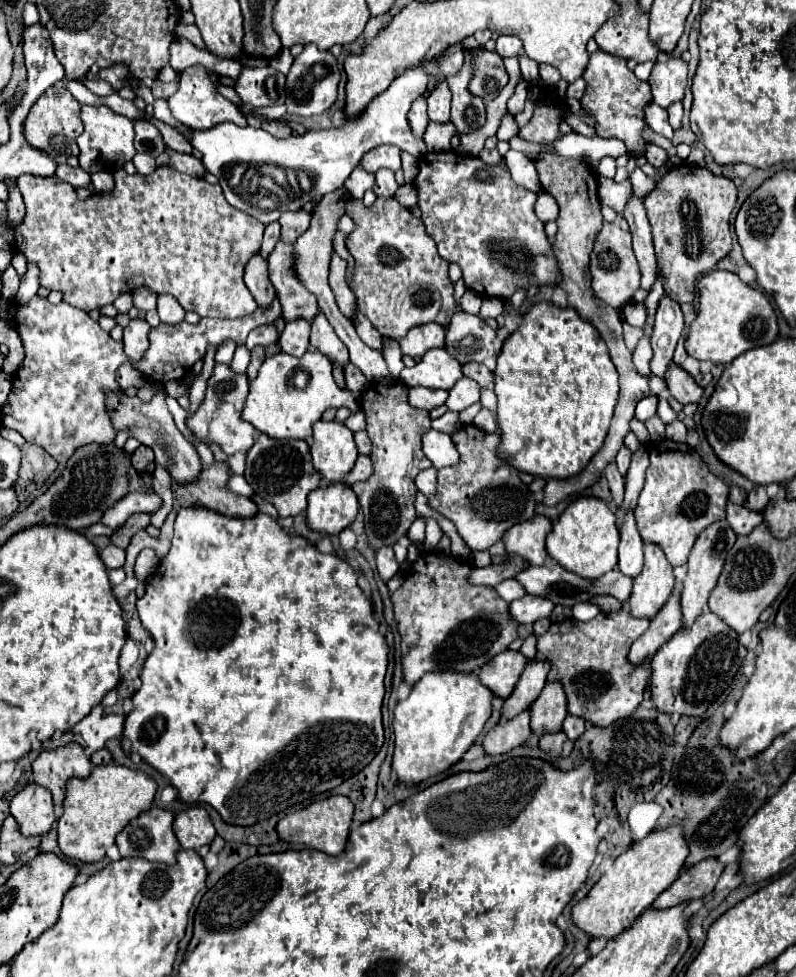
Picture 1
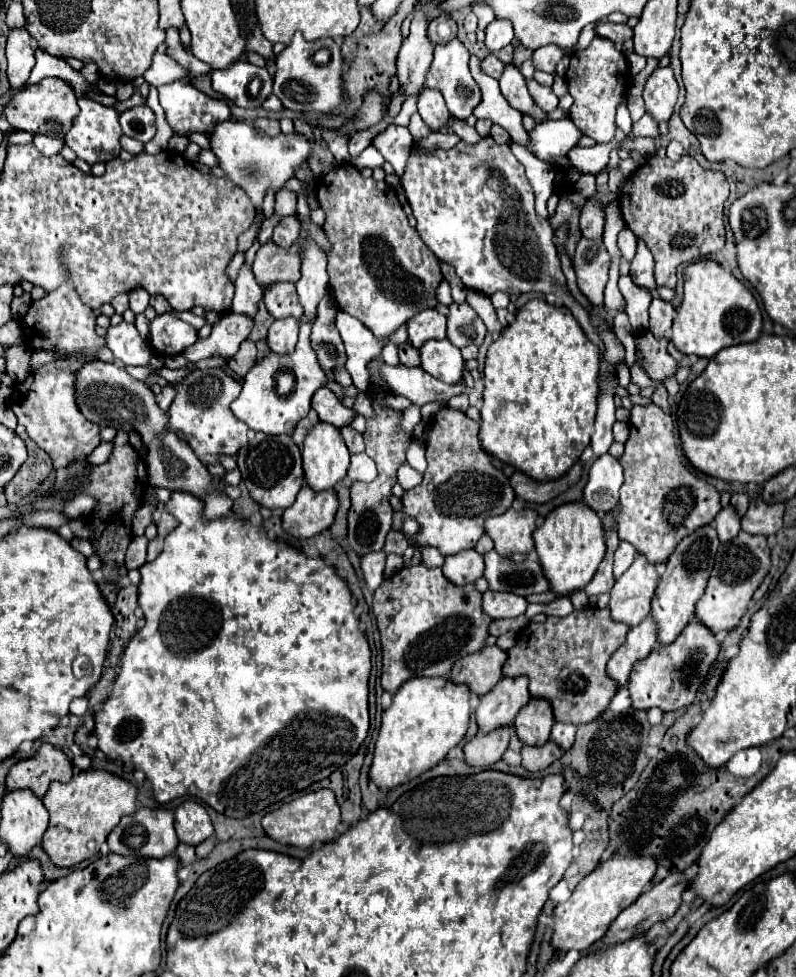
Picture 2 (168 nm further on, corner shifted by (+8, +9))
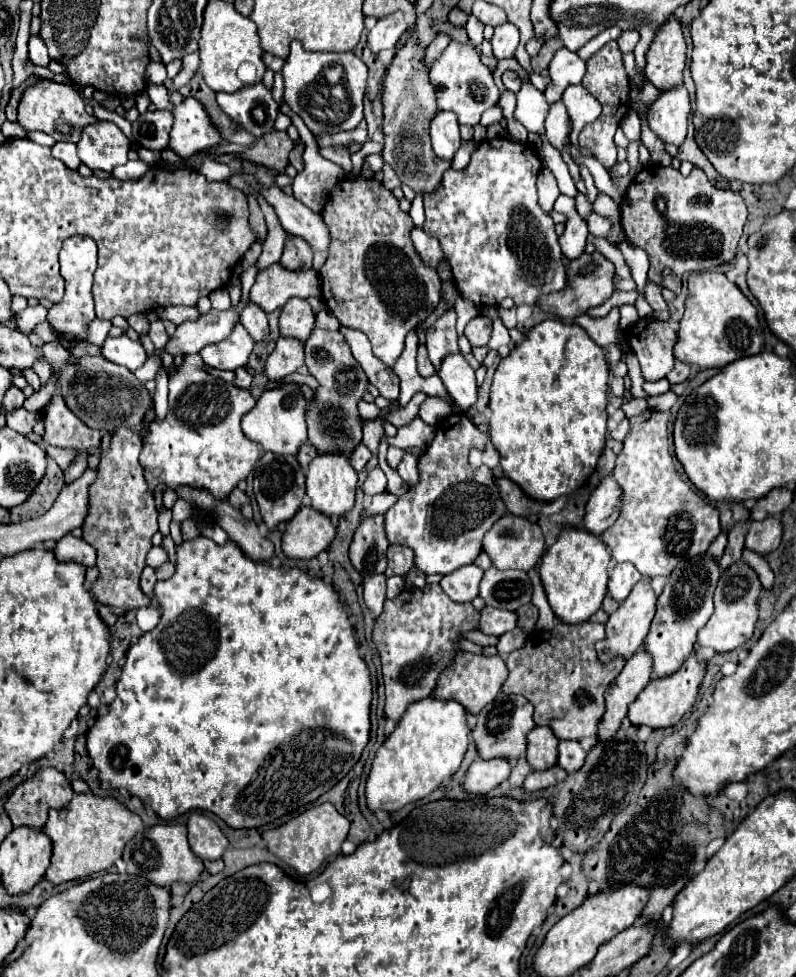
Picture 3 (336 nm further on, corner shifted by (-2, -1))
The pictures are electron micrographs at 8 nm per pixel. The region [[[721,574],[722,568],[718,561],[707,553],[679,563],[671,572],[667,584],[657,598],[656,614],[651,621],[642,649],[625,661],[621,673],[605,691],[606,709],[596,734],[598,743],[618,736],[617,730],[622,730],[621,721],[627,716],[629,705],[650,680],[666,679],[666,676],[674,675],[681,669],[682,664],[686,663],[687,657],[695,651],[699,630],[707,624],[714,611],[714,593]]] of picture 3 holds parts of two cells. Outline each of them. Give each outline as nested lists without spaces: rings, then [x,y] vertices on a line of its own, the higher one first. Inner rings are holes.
[[[707,553],[679,563],[671,572],[657,598],[656,614],[642,647],[652,659],[651,679],[666,679],[666,676],[674,675],[695,651],[699,630],[707,624],[714,611],[714,593],[721,574],[718,561]]]
[[[643,649],[625,661],[621,673],[604,694],[606,709],[596,734],[598,743],[618,736],[617,730],[622,730],[621,721],[627,716],[629,705],[652,680],[651,673],[652,659]]]

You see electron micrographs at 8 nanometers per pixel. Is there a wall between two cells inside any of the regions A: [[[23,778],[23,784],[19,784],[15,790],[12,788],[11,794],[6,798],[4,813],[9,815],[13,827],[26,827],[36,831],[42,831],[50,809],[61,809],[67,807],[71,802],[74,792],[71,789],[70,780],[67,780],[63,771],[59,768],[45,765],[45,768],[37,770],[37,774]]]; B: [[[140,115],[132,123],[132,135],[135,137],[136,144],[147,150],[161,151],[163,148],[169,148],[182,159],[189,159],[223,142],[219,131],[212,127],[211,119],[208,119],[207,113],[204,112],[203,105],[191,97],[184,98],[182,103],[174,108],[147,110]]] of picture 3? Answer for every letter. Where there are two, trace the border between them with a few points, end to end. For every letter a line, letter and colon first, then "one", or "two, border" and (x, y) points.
A: one
B: two, border (171, 109), (173, 120), (166, 143), (167, 147)

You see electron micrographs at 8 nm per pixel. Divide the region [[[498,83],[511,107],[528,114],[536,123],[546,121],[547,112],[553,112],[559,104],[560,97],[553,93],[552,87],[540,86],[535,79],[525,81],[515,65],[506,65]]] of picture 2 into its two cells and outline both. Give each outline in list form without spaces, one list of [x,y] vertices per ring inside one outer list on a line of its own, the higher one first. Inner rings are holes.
[[[506,65],[506,68],[498,78],[501,93],[511,107],[519,110],[522,114],[528,114],[536,123],[544,122],[547,112],[541,110],[533,102],[523,75],[515,65]]]
[[[535,79],[526,81],[527,89],[536,106],[545,112],[553,112],[559,104],[559,98],[553,93],[552,87],[540,86]]]

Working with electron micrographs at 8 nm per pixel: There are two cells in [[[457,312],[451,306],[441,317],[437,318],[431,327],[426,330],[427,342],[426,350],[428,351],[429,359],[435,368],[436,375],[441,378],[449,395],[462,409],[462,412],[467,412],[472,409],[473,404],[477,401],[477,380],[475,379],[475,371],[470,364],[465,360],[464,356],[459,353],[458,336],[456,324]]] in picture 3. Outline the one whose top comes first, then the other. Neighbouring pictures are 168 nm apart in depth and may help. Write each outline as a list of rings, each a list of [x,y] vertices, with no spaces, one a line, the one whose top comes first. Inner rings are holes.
[[[451,306],[426,330],[426,350],[435,371],[439,370],[446,356],[459,353],[460,349],[455,323],[457,323],[457,312]]]
[[[461,353],[451,354],[444,358],[436,375],[441,378],[449,395],[467,412],[477,401],[477,380],[475,371]]]

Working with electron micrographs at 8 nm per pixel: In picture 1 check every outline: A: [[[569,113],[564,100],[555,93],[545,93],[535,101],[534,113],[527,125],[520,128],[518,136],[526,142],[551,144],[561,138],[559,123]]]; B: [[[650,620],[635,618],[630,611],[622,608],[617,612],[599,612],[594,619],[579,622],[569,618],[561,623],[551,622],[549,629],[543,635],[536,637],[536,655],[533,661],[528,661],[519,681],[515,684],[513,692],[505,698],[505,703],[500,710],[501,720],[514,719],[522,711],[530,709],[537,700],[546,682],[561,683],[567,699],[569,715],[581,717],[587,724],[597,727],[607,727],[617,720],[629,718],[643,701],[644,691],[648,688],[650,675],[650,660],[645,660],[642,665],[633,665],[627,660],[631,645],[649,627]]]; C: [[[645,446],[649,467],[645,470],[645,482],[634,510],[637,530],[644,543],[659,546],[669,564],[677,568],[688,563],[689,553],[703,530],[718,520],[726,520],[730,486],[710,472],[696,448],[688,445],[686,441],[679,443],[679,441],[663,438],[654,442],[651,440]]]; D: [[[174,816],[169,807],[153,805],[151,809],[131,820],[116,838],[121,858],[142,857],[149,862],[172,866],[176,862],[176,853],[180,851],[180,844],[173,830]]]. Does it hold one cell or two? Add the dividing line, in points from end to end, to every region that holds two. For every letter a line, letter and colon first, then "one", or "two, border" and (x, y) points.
A: one
B: two, border (533, 661), (546, 660), (549, 663), (549, 669), (546, 674), (547, 681)
C: one
D: one

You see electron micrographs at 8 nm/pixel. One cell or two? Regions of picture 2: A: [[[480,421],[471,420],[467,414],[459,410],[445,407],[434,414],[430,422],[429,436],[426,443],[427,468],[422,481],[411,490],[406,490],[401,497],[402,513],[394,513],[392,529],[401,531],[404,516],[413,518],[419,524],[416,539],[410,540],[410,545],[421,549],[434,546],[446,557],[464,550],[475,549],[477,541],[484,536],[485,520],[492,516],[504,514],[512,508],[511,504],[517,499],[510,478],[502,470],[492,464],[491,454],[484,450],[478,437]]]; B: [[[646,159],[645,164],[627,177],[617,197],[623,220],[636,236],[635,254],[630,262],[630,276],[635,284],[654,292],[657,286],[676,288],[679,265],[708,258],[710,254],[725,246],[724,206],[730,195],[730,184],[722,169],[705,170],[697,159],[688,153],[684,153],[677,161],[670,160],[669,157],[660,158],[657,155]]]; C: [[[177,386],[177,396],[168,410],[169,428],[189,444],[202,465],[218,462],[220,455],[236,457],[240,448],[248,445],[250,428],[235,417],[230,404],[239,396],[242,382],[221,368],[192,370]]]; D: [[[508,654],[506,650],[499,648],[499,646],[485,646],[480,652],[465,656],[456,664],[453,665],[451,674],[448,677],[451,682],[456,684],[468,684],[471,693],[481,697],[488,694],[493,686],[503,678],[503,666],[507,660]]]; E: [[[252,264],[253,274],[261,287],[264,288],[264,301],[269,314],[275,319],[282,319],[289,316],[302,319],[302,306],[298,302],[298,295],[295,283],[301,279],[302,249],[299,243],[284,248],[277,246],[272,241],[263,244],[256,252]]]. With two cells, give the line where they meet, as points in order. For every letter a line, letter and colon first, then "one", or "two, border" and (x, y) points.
A: one
B: two, border (636, 237), (638, 236), (644, 242), (653, 258), (653, 276), (656, 286)
C: one
D: one
E: two, border (294, 283), (276, 281), (264, 288)

